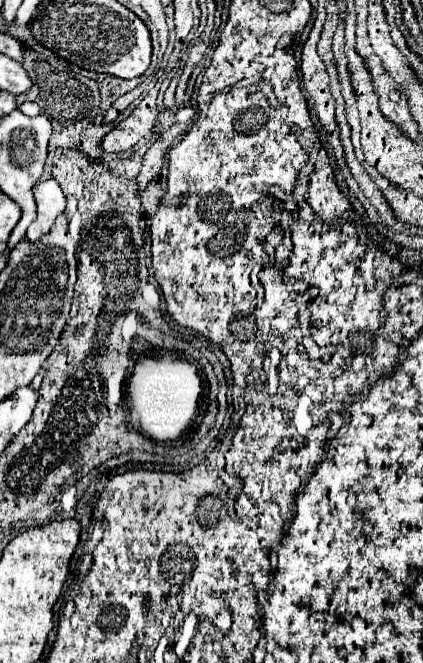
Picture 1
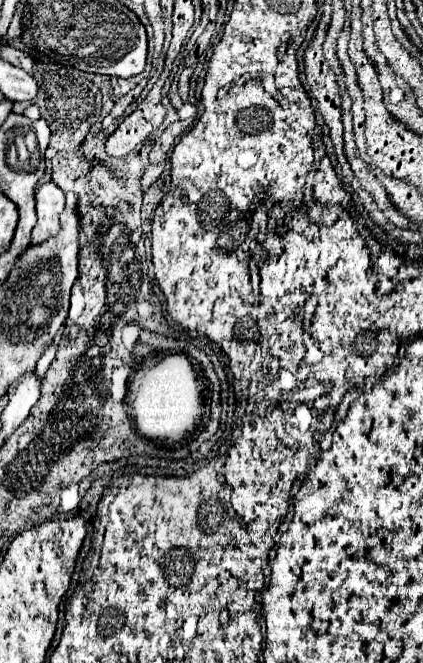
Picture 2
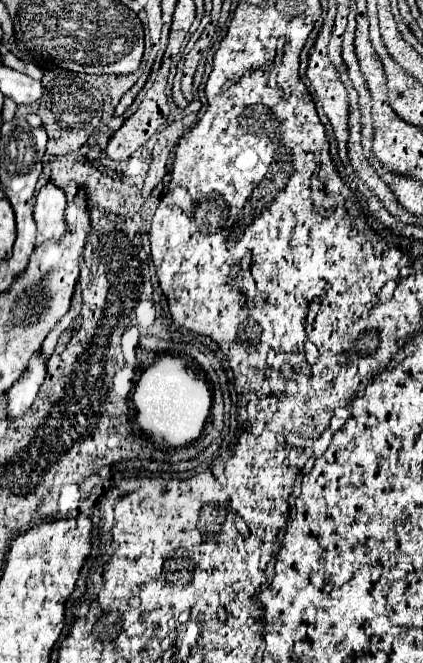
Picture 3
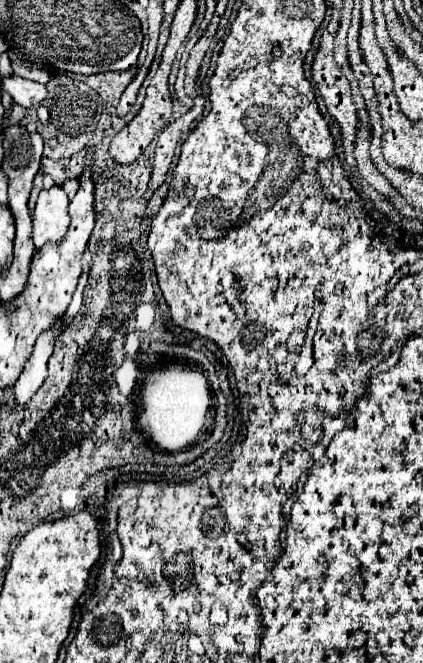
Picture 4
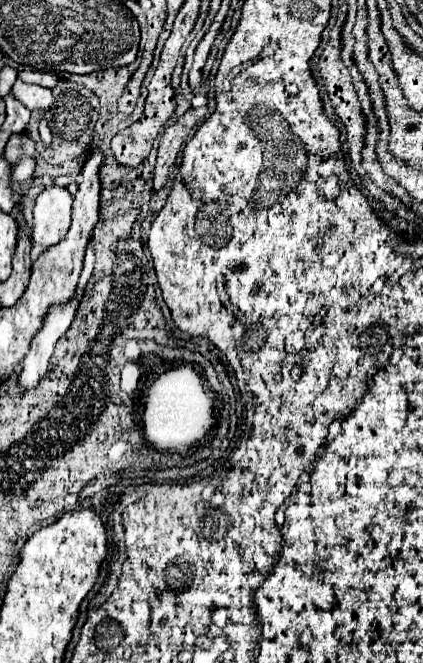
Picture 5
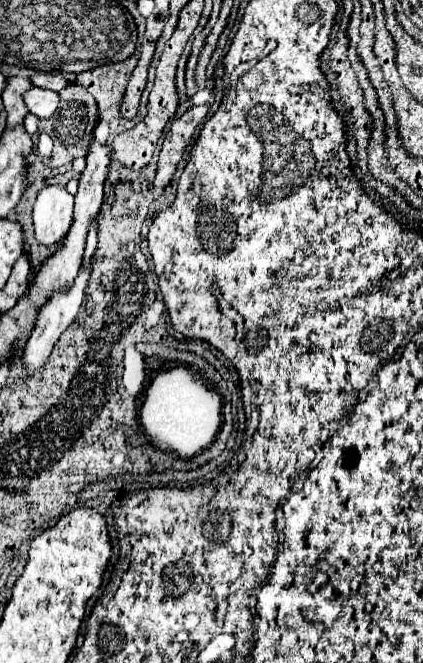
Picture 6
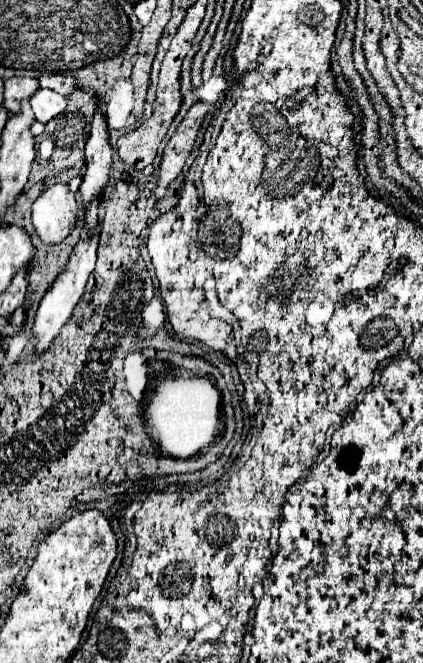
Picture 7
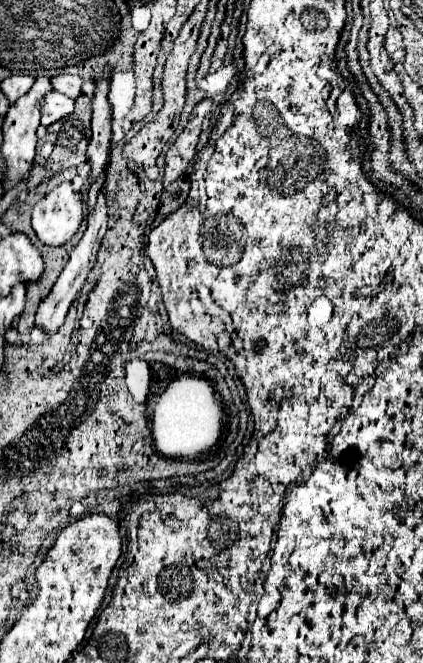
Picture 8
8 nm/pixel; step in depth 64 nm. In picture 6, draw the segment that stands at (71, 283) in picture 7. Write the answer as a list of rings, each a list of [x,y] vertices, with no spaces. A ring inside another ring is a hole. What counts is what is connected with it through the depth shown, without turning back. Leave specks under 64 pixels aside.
[[[80,268],[80,274],[76,276],[72,288],[66,290],[66,292],[54,294],[54,296],[48,300],[48,304],[40,310],[36,330],[32,332],[32,336],[30,336],[30,340],[28,340],[26,348],[24,348],[24,356],[22,356],[22,362],[24,362],[26,370],[28,370],[28,376],[32,376],[32,374],[36,374],[36,370],[42,370],[42,368],[44,368],[44,364],[46,364],[46,360],[48,360],[52,348],[54,348],[54,344],[56,344],[58,338],[60,338],[60,334],[74,322],[74,318],[76,318],[76,314],[78,314],[78,308],[80,308],[80,304],[82,304],[82,298],[84,298],[84,288],[86,288],[88,276],[90,276],[90,272],[86,272],[84,268]]]

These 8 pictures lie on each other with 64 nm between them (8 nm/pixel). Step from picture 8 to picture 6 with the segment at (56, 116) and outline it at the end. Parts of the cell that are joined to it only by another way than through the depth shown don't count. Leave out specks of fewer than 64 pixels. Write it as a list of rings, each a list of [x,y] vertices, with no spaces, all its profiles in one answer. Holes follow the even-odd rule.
[[[32,88],[24,92],[24,104],[28,106],[28,110],[32,114],[36,114],[38,118],[48,118],[54,114],[54,110],[58,108],[58,94],[52,90],[44,90],[44,88]]]

